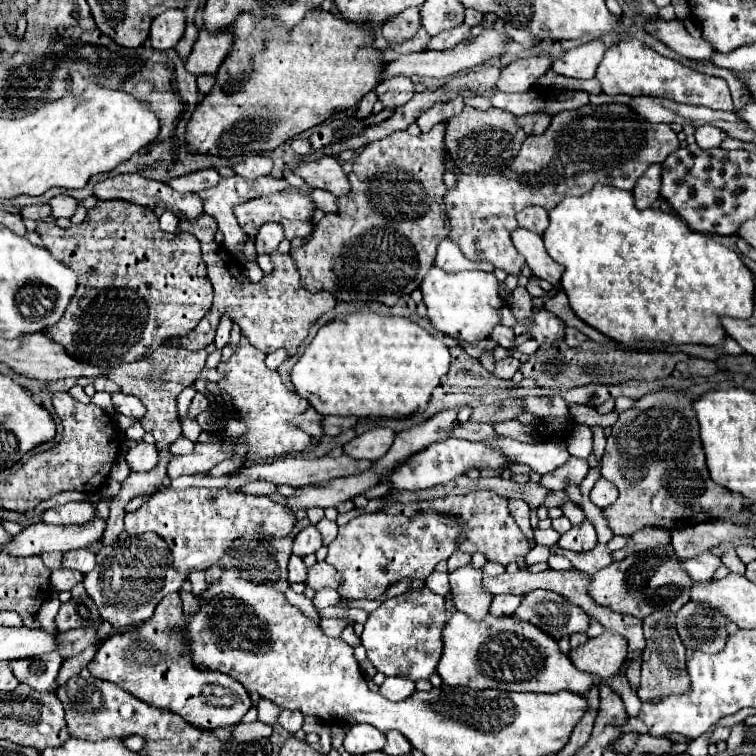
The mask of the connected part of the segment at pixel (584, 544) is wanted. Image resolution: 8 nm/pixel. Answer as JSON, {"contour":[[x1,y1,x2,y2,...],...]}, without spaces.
{"contour":[[586,520,580,526,574,526,566,534,562,534,558,546,566,548,566,550,574,550,574,552,594,550,594,546,596,546,596,530,594,530,592,522]]}

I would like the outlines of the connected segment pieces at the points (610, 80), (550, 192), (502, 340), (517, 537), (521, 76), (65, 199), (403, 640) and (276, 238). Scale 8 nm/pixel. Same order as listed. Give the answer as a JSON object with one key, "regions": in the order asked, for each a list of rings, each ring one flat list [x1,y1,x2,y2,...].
{"regions":[[[628,38,616,46,610,46,596,70,596,78,600,80,604,94,612,94,612,96,616,94,660,96,674,102,708,106,714,110,734,110,726,80,686,68,680,62,670,60,648,46,642,46,642,42,636,38]],[[588,104,584,110,570,110,556,114,544,136,528,136,520,154,514,160,514,166,506,168,502,174,480,176,480,174,460,174,454,190,446,194,446,214,450,220,448,238,456,242,462,254,470,260,488,260,496,268,502,268,506,274,520,274,524,256,514,248,510,232,516,230,516,214,526,206,544,206,552,210,566,196,582,196,594,188,594,184,616,186,620,190,632,192,636,180,652,164,662,164,666,156,678,150,676,132,668,124,650,124,644,122,632,108,626,104]],[[496,326,494,330,492,330,492,334,490,334,490,338,494,340,494,342,498,342,502,348,506,348,506,350,512,350,512,348,516,348,516,334,514,334,514,330,512,328,508,328,508,326]],[[480,490,480,492,470,492,466,496,446,496,446,498,436,498,428,502,388,506,388,510,380,510,380,514,364,512,356,516,354,520,350,520,346,526,340,526,336,540,328,546,326,562,332,564,336,570,340,570,344,578,344,584,338,590,342,598,372,600,382,596,390,584,402,578,426,580,432,574,434,566,442,560,448,560,456,550,462,550,466,554,482,552,488,562,500,562,506,566,510,562,516,562,520,554,528,554,530,548,528,548,524,532,518,528,518,524,508,512,508,500,498,496,496,492]],[[532,56,526,60,516,60,502,68,500,78,496,82,496,90,500,92,526,92,532,88,536,78,550,70,548,56]],[[66,194,54,196,48,204,52,206,52,216,54,218,60,218,60,216,72,218,74,212,76,212,76,208,78,208,78,200,72,198,72,196,66,196]],[[430,588,408,590,406,594,388,598,380,608,376,608,362,632,362,646,368,652,368,660,378,672,386,676,404,676,412,682,420,678,430,678,436,672,436,664,442,654,442,628,446,624,444,598,434,594]],[[276,224,262,226,256,236,256,252,258,254,272,254,278,250,278,244,282,240,284,240,282,226,276,226]]]}

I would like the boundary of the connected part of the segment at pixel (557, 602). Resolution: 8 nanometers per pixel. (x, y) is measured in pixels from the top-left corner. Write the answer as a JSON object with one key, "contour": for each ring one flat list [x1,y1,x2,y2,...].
{"contour":[[530,590,524,594,514,618,518,622,534,624,554,640,586,632,590,626,590,618,580,606,550,590]]}

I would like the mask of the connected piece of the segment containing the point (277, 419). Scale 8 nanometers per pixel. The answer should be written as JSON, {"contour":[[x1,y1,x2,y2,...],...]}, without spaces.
{"contour":[[242,338,242,344,232,354,232,358,216,368,220,374,224,374,224,380,220,380,218,386,232,396,234,412,250,428,248,434,242,436,248,440,246,460,280,458,290,452,302,452,310,444,310,436,306,432,288,424,290,418,302,414,308,408,308,400,304,400,296,392,290,392,282,384,280,376,274,370,266,368,264,358,266,358,264,352,260,352,250,342,246,342,246,338]]}

